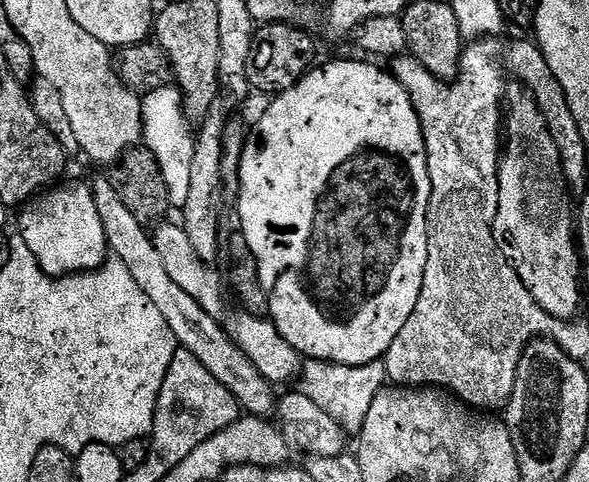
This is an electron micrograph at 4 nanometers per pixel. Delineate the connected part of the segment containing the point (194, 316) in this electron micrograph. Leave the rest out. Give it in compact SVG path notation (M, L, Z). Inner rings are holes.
M103 176L92 181L92 188L96 211L100 211L100 219L104 223L109 252L122 261L128 271L132 271L132 279L140 283L140 291L144 291L144 295L148 295L148 299L156 303L160 315L164 315L164 323L172 327L172 335L179 346L192 351L192 355L196 355L196 359L204 363L204 368L216 375L216 379L220 379L220 383L224 383L228 391L232 391L239 406L249 416L265 418L273 414L276 409L275 386L271 385L268 379L264 379L260 371L256 371L252 359L248 359L248 355L244 355L244 351L240 351L237 343L226 333L223 322L212 319L212 315L208 315L208 311L204 311L204 307L200 307L200 303L196 303L196 299L187 295L169 277L168 271L164 271L164 262L156 252L151 234L147 230L145 233L142 230L145 229L143 222L138 221L136 215L128 211L128 207L124 207L120 195L116 195L114 184Z

